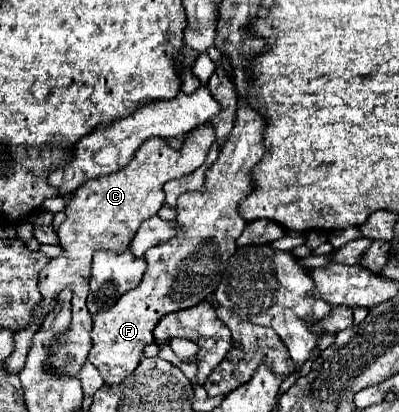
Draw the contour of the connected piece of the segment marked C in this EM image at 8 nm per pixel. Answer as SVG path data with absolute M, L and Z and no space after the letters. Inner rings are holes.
M209 122L195 126L193 132L189 132L183 138L181 150L171 148L165 138L149 138L147 142L141 144L141 148L135 152L133 160L123 170L85 182L67 200L67 206L65 206L67 220L57 228L59 244L65 246L65 254L53 258L41 270L41 294L45 296L45 300L41 302L41 306L35 312L39 318L45 316L55 306L55 294L59 290L63 290L65 286L73 288L71 328L53 346L51 358L49 358L51 366L57 372L77 374L81 370L81 364L87 360L87 354L91 348L91 338L89 338L91 314L85 306L85 298L87 298L87 288L89 288L93 254L97 250L123 252L133 240L133 230L129 226L135 226L135 230L137 230L137 226L143 220L155 216L157 210L163 206L163 200L165 200L163 184L169 180L183 178L185 174L199 168L205 162L207 152L213 142L215 142L215 134L213 134L213 126L209 126Z

